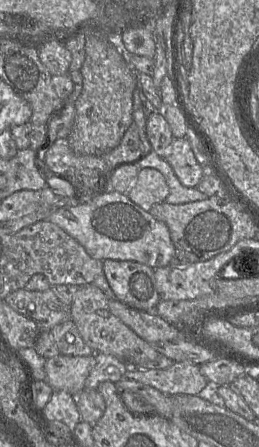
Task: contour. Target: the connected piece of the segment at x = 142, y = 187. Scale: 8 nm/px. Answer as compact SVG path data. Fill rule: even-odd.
M141 168L135 182L127 192L128 198L150 212L154 204L162 203L169 195L169 187L161 172L155 168Z

